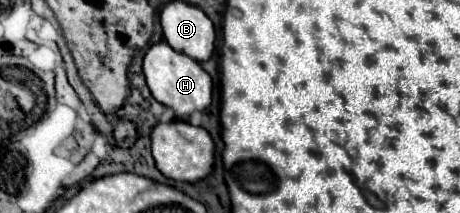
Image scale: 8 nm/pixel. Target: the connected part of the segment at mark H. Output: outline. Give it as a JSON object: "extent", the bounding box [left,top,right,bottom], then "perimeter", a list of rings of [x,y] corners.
{"extent":[142,41,212,121],"perimeter":[[[166,41],[154,43],[146,51],[142,71],[144,71],[144,79],[146,79],[146,85],[152,93],[152,97],[158,103],[172,109],[176,119],[180,119],[180,121],[188,121],[188,117],[194,111],[204,111],[212,101],[212,79],[210,79],[210,75],[200,67],[198,61],[186,57],[184,53],[174,51]]]}

